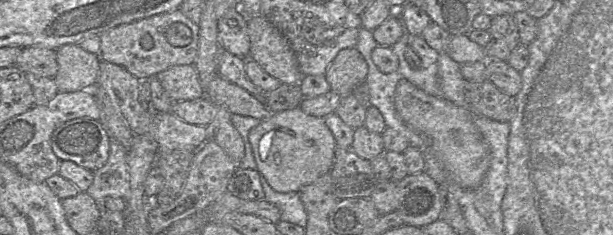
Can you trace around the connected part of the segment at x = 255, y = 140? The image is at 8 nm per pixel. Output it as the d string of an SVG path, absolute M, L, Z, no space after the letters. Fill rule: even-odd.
M300 107L271 113L250 131L249 142L257 171L280 193L299 192L330 172L336 151L335 138L324 118L308 115Z

